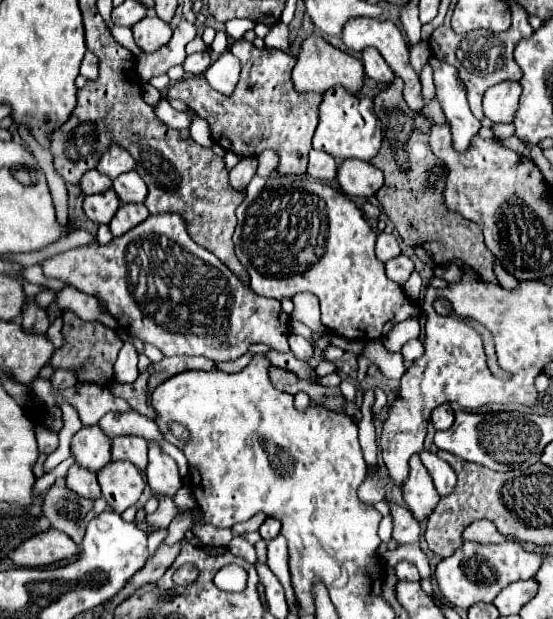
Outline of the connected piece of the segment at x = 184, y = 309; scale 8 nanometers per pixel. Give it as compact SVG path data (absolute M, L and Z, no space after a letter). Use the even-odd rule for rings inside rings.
M177 213L149 215L143 225L133 231L115 237L109 245L87 245L59 253L43 261L45 277L55 277L71 287L97 295L109 309L109 313L121 321L131 337L151 343L163 351L165 357L173 355L201 355L213 361L235 361L249 351L253 343L265 343L273 351L289 351L289 315L281 309L277 299L261 297L241 285L237 279L213 253L199 247L185 229L185 221Z

